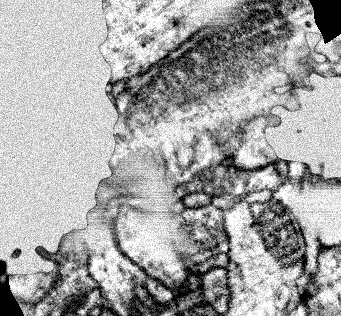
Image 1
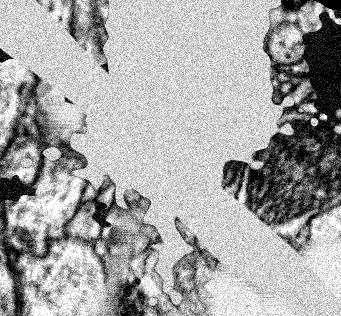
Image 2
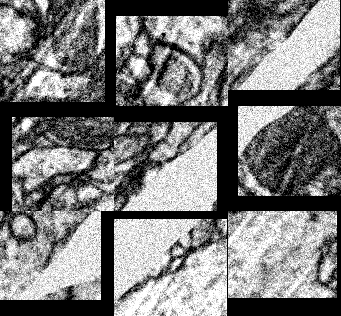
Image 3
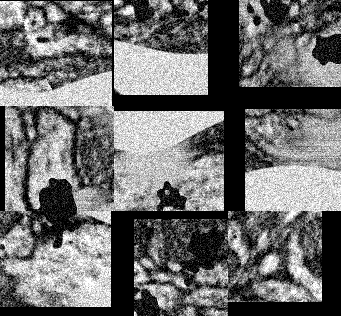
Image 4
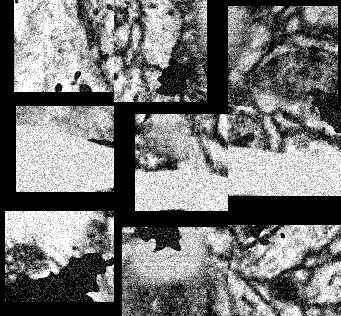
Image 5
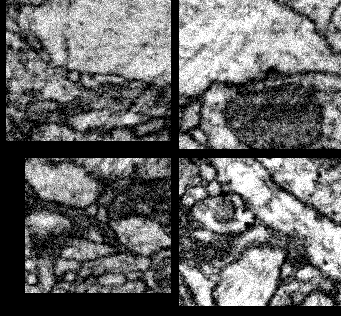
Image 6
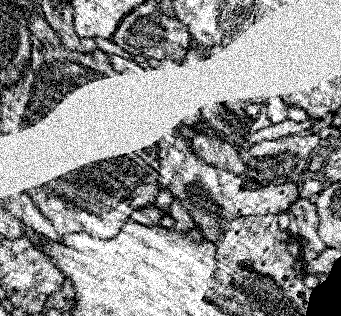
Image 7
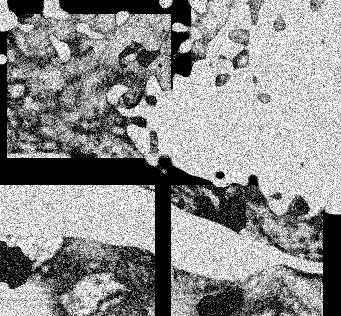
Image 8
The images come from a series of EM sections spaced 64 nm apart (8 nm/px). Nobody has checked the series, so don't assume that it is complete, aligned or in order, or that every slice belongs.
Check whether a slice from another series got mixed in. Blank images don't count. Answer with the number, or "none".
2

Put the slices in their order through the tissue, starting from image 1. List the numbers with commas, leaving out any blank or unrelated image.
1, 4, 7, 5, 3, 8, 6

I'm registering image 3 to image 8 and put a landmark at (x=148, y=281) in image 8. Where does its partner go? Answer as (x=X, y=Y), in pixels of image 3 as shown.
(x=126, y=85)

